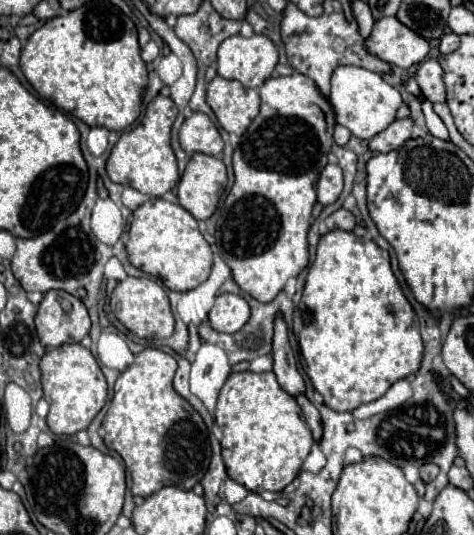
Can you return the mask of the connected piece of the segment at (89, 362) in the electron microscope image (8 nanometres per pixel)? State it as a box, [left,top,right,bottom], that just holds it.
[40,344,108,436]

